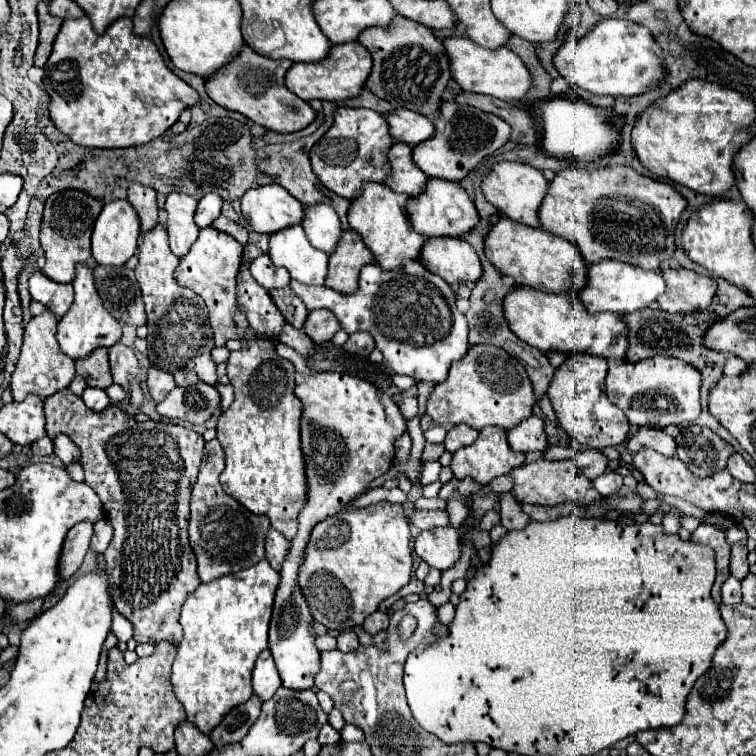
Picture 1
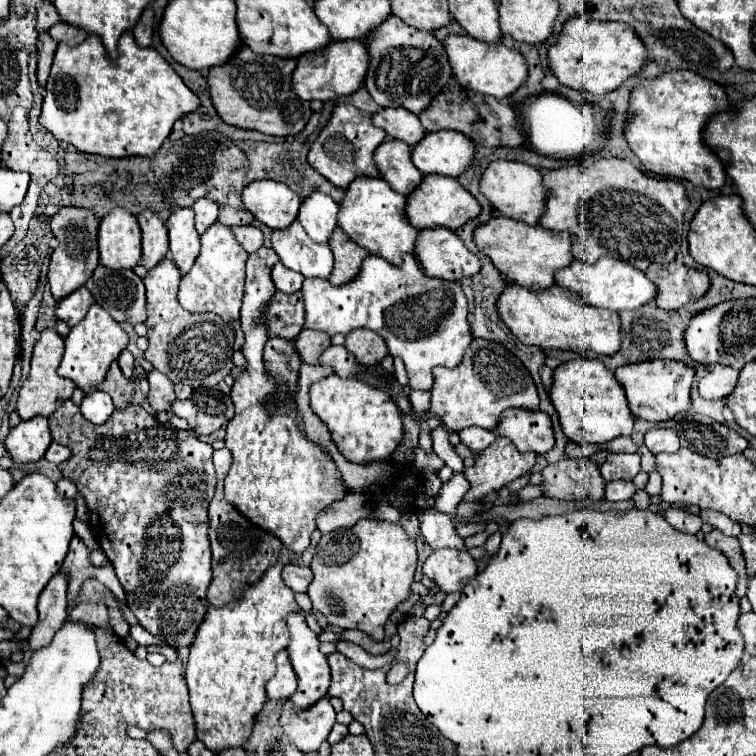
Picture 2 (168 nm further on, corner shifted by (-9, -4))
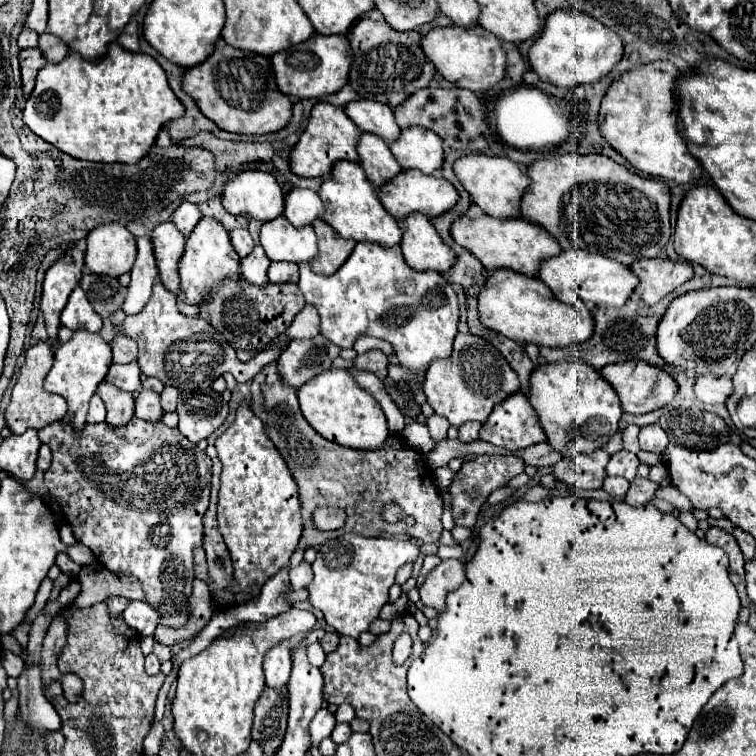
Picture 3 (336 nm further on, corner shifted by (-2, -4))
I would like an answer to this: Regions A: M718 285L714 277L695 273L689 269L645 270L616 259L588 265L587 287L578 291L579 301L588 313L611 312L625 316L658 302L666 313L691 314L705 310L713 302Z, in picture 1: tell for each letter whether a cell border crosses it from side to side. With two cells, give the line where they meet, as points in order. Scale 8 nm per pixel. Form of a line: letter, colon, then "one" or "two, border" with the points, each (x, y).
A: two, border (662, 272), (665, 287), (664, 291), (656, 299), (657, 301)

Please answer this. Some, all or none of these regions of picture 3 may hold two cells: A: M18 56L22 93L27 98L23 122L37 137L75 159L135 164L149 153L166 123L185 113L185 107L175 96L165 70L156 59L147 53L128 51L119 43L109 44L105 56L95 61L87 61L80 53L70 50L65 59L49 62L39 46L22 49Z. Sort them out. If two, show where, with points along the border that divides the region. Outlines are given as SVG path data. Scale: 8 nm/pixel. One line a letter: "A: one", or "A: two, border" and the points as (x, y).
A: two, border (47, 61), (37, 71), (34, 87), (27, 98)

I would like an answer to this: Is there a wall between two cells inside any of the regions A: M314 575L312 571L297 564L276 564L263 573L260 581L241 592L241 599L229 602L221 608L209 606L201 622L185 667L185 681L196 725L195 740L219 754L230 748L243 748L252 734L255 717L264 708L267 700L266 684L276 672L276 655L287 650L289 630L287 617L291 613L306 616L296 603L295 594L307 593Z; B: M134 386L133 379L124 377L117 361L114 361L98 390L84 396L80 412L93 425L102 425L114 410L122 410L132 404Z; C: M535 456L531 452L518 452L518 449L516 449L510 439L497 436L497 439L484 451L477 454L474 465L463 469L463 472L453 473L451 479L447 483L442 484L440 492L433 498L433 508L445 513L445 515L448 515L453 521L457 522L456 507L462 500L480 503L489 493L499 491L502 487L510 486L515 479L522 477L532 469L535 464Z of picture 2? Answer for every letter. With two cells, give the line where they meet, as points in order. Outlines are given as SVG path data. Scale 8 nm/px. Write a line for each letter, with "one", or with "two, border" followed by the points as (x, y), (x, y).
A: two, border (283, 566), (280, 572), (281, 579), (295, 593)
B: two, border (98, 390), (103, 390), (111, 398), (115, 409)
C: two, border (463, 472), (468, 484), (468, 489), (463, 499)

